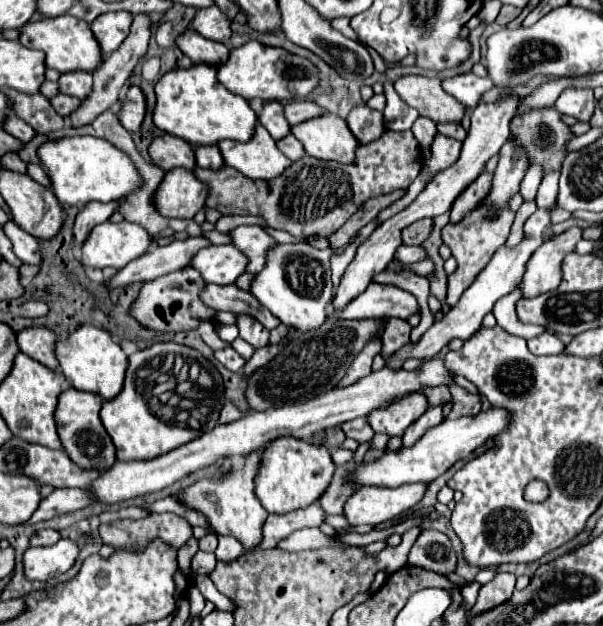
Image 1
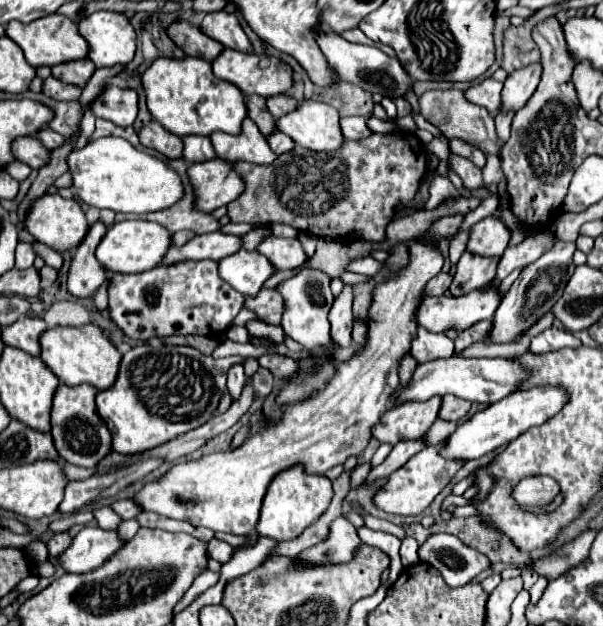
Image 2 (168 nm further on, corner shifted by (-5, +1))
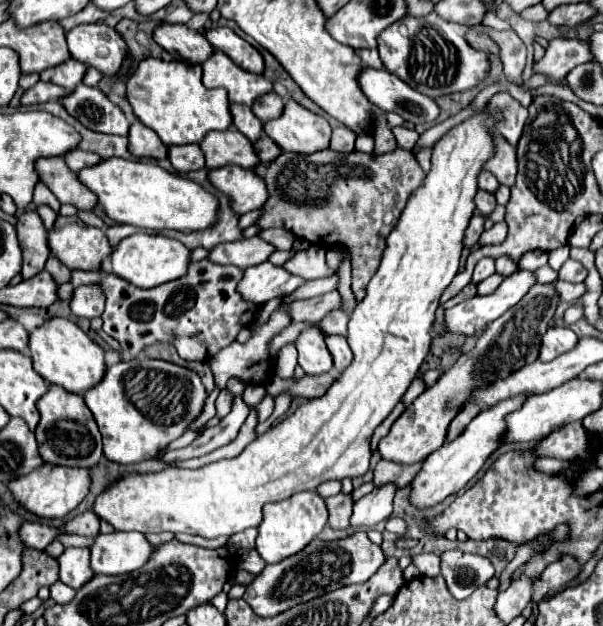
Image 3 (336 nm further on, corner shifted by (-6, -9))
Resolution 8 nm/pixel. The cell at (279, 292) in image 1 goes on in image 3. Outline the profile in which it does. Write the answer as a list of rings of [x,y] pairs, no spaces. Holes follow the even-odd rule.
[[[306,329],[298,339],[298,365],[306,375],[322,375],[332,369],[332,355],[324,343],[320,329]]]

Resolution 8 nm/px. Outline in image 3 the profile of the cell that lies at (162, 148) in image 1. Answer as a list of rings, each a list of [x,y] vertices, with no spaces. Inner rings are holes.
[[[140,121],[130,125],[128,133],[128,149],[134,157],[152,157],[152,159],[166,159],[168,157],[168,147],[160,141],[160,137],[142,125]]]

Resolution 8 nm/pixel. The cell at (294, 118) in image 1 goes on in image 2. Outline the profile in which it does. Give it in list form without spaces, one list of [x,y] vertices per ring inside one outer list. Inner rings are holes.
[[[275,95],[275,97],[267,99],[267,109],[271,111],[271,115],[275,119],[279,119],[279,117],[291,113],[291,111],[295,111],[297,107],[299,107],[299,101],[293,99],[293,97],[289,97],[289,95]]]

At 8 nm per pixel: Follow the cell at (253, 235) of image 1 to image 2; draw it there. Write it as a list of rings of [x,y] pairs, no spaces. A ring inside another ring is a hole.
[[[267,235],[259,243],[257,251],[261,255],[267,255],[275,269],[297,269],[307,261],[303,247],[297,239],[281,239],[275,235]]]

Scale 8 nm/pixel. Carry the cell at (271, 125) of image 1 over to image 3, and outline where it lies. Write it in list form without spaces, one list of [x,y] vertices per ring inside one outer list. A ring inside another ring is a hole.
[[[232,103],[230,105],[230,115],[232,115],[232,125],[242,135],[246,135],[252,143],[262,135],[262,121],[256,119],[256,115],[252,115],[252,109],[250,107]]]

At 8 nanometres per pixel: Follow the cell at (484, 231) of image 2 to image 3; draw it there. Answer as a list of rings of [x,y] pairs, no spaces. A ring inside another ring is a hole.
[[[480,259],[476,269],[474,269],[474,277],[472,277],[472,283],[480,283],[484,281],[486,277],[490,277],[494,273],[494,259]]]

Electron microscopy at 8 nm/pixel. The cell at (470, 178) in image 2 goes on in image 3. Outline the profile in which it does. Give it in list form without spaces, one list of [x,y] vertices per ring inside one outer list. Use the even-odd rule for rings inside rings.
[[[478,191],[478,195],[476,195],[476,207],[480,209],[482,215],[488,217],[488,215],[494,211],[494,207],[496,207],[494,195],[488,193],[488,191]]]

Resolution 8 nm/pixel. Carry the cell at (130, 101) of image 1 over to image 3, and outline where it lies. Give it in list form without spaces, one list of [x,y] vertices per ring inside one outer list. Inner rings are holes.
[[[84,83],[76,85],[74,91],[60,99],[64,109],[80,121],[84,127],[108,133],[108,135],[126,135],[128,121],[120,107],[116,107],[98,87],[88,87]]]

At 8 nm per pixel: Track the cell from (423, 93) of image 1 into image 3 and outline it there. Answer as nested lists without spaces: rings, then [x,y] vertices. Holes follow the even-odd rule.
[[[496,135],[496,155],[486,163],[486,171],[490,171],[506,187],[516,183],[516,149],[502,135]]]

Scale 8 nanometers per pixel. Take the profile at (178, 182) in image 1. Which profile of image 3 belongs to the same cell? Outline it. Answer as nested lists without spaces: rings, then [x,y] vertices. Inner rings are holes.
[[[230,165],[222,169],[212,169],[208,177],[216,189],[232,199],[234,211],[240,215],[252,209],[260,209],[268,199],[266,183],[254,173],[254,169]]]

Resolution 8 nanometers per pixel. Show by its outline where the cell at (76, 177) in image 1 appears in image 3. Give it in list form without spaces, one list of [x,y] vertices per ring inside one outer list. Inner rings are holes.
[[[106,159],[96,167],[86,167],[78,173],[80,181],[98,195],[98,205],[106,215],[116,223],[128,223],[142,229],[174,229],[174,231],[204,231],[216,225],[218,221],[218,199],[208,193],[198,183],[172,175],[160,165],[124,161],[124,159]]]

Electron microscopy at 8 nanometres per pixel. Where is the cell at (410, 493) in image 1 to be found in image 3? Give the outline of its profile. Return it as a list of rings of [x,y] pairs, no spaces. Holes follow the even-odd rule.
[[[516,395],[512,399],[504,399],[504,401],[496,403],[494,407],[482,409],[470,421],[470,425],[458,439],[454,439],[452,443],[444,443],[438,451],[434,451],[424,461],[420,473],[412,481],[412,495],[410,495],[412,505],[426,509],[426,507],[432,507],[432,505],[444,501],[448,495],[460,491],[482,469],[486,459],[502,445],[502,439],[506,433],[506,415],[510,415],[512,411],[518,411],[522,407],[522,403],[526,401],[526,397],[528,395]]]

